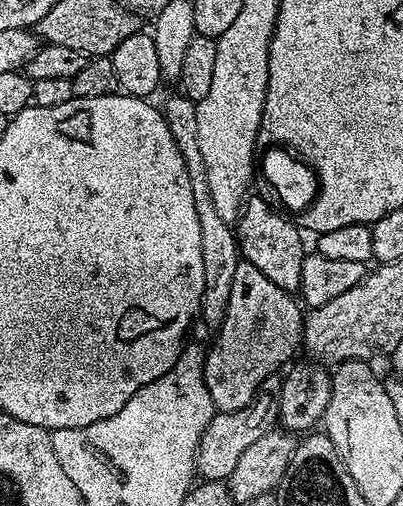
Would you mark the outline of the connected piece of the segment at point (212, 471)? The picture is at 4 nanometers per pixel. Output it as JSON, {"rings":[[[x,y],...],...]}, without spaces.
{"rings":[[[274,376],[263,380],[257,397],[253,399],[250,406],[239,408],[235,412],[214,413],[211,424],[203,432],[199,440],[197,449],[197,461],[195,470],[198,475],[206,482],[225,482],[231,472],[235,472],[235,464],[239,461],[239,456],[254,440],[259,440],[265,431],[270,429],[277,413],[277,400],[281,396],[281,378]]]}

